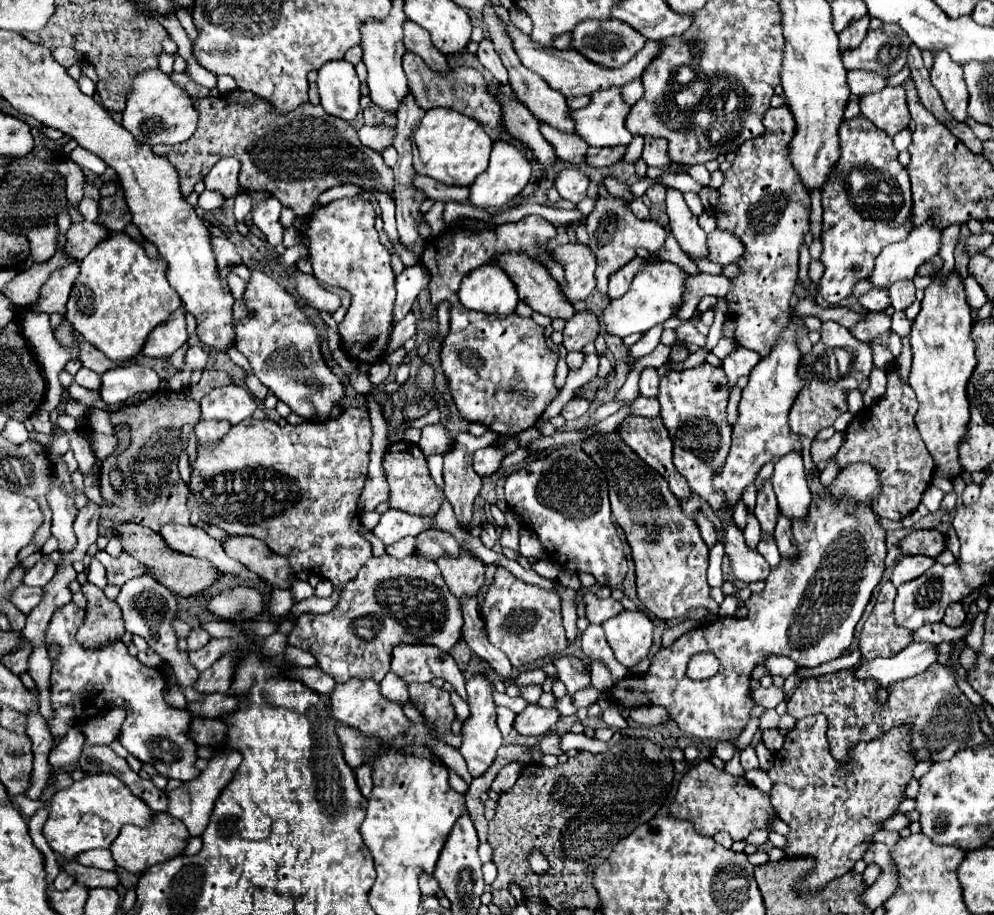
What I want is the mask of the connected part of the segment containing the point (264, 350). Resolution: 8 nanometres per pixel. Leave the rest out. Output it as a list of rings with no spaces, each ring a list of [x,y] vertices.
[[[250,269],[242,301],[248,315],[236,323],[236,349],[248,357],[254,375],[284,401],[292,413],[312,423],[328,421],[332,407],[344,397],[344,385],[340,377],[328,369],[322,357],[314,321],[308,319],[292,293],[262,271]]]

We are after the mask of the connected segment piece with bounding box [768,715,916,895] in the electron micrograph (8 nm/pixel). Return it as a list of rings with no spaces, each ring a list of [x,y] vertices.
[[[810,715],[808,719],[798,721],[796,729],[786,735],[784,747],[774,753],[774,767],[768,771],[774,787],[770,793],[772,807],[776,815],[790,827],[786,835],[786,847],[782,849],[788,859],[808,857],[814,861],[812,871],[802,877],[800,895],[812,895],[820,891],[828,881],[848,873],[864,851],[872,843],[872,835],[880,831],[880,823],[894,815],[898,803],[904,799],[904,789],[912,779],[912,769],[916,767],[914,757],[910,755],[910,737],[908,729],[888,731],[876,741],[858,743],[850,751],[848,763],[836,763],[828,751],[826,741],[826,719],[822,715]]]

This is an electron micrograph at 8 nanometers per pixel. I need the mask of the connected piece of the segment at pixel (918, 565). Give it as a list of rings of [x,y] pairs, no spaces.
[[[908,555],[908,557],[902,557],[896,567],[894,567],[894,573],[892,573],[892,583],[896,587],[900,587],[902,583],[908,583],[916,577],[920,577],[926,569],[930,569],[936,561],[932,557],[922,557],[922,555]]]

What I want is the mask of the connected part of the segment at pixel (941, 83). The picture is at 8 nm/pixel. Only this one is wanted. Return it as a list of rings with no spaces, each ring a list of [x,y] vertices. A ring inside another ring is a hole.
[[[934,53],[934,67],[930,69],[932,85],[938,89],[942,103],[946,111],[956,119],[956,121],[966,121],[968,113],[968,93],[966,93],[966,83],[962,77],[962,67],[958,63],[952,63],[948,55]]]

